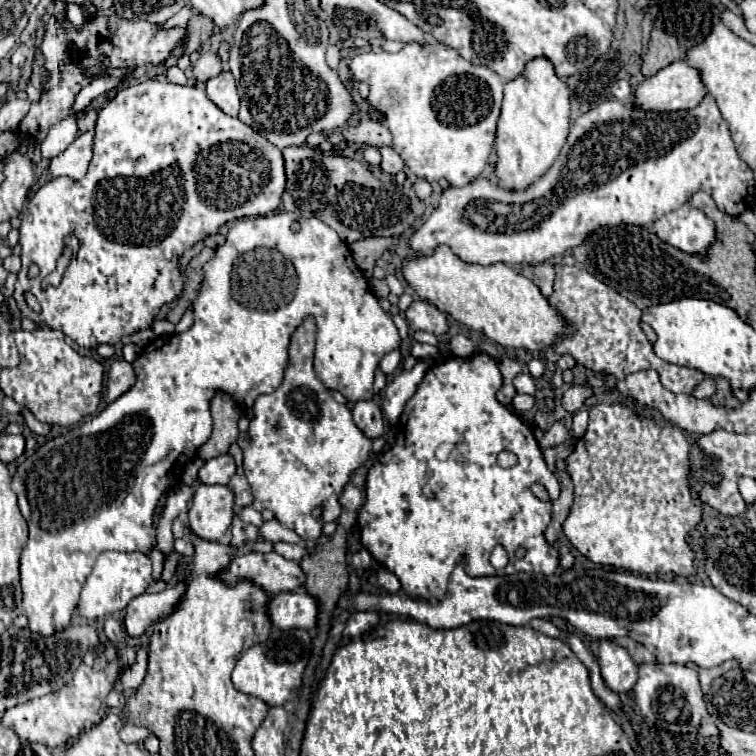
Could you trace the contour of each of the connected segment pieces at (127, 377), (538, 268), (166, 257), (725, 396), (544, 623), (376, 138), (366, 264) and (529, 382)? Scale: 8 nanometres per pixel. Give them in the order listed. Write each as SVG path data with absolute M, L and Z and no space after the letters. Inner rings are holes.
M115 360L109 368L109 382L107 382L107 392L105 392L105 400L113 402L117 400L117 396L125 394L131 386L135 384L135 372L133 366L125 360Z
M551 262L543 264L533 264L533 266L523 266L523 274L529 276L543 292L543 296L549 296L553 292L553 278L555 278L555 268Z
M151 78L147 82L141 84L133 84L127 86L123 90L117 92L115 98L111 98L99 112L97 118L97 128L95 128L95 146L93 146L93 160L89 164L89 170L85 174L83 180L73 180L67 176L59 176L49 180L45 186L41 186L35 196L29 200L29 204L23 210L21 216L21 228L19 228L19 244L21 244L21 270L17 274L17 282L15 282L15 302L21 310L23 316L31 318L37 324L45 324L53 330L61 330L65 336L69 336L73 342L77 342L79 346L85 348L97 348L99 344L115 344L121 340L121 336L125 334L135 334L139 330L147 330L151 328L155 316L159 314L163 304L173 302L175 298L181 296L183 290L183 280L185 276L179 270L179 258L183 256L185 250L193 248L199 240L203 240L209 234L217 234L217 230L231 220L243 218L243 216L265 216L273 210L277 210L281 206L281 192L285 190L285 166L283 166L283 154L279 148L275 148L273 144L269 144L261 134L257 134L253 128L249 128L247 124L243 124L239 118L231 118L227 114L223 114L223 110L219 110L203 90L199 90L197 86L179 86L179 84L171 84L167 80L157 80ZM67 236L75 236L79 240L79 250L77 256L73 256L73 260L69 262L63 280L57 288L51 290L43 290L41 288L41 280L55 270L59 256L63 254L63 238ZM35 262L41 268L41 274L37 278L27 278L27 268L29 264ZM23 292L31 292L39 298L41 302L41 314L35 314L25 300L21 298Z
M719 378L717 380L717 391L714 396L711 397L713 404L721 404L727 408L737 408L740 401L729 392L730 384L727 379Z
M535 618L535 620L531 622L531 626L533 626L535 630L539 630L539 632L543 632L545 636L551 636L551 638L559 638L559 636L561 636L559 628L557 628L551 620L539 620L539 618Z
M375 120L359 122L357 126L343 132L341 138L347 142L369 144L369 146L389 146L391 144L391 132L381 122L375 122Z
M365 238L365 240L357 240L353 242L349 248L353 252L355 264L361 268L361 272L365 274L365 278L373 276L373 266L375 260L385 252L385 248L389 248L389 244L393 244L393 238Z
M517 374L515 388L519 394L535 394L535 384L533 384L533 378L529 374Z

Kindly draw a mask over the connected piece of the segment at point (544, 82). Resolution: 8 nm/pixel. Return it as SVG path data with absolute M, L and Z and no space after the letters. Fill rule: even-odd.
M545 56L529 60L523 74L505 84L501 116L497 120L495 176L499 178L501 188L527 188L551 168L559 156L559 150L565 146L569 134L569 116L569 86L561 76L555 74L553 62Z

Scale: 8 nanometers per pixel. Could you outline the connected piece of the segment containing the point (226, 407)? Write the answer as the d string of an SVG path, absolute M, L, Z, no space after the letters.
M217 392L211 400L211 416L213 416L213 434L211 438L199 448L199 458L211 460L221 454L227 454L229 446L237 440L239 428L239 406L233 398L225 392Z

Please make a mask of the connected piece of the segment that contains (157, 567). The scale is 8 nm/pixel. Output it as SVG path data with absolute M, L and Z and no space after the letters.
M153 548L149 552L149 558L153 562L153 579L159 581L159 578L161 578L161 570L163 570L163 554L157 548Z

